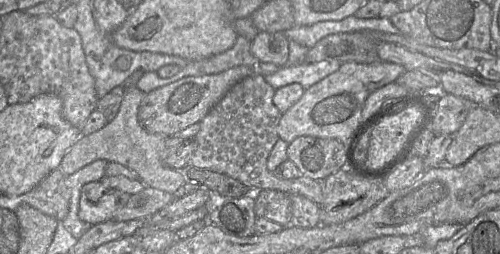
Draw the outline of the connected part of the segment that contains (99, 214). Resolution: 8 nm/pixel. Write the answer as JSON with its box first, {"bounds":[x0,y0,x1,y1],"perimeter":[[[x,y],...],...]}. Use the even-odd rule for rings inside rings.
{"bounds":[78,181,130,225],"perimeter":[[[102,181],[87,183],[81,189],[78,216],[90,225],[110,221],[130,196],[105,185]]]}

